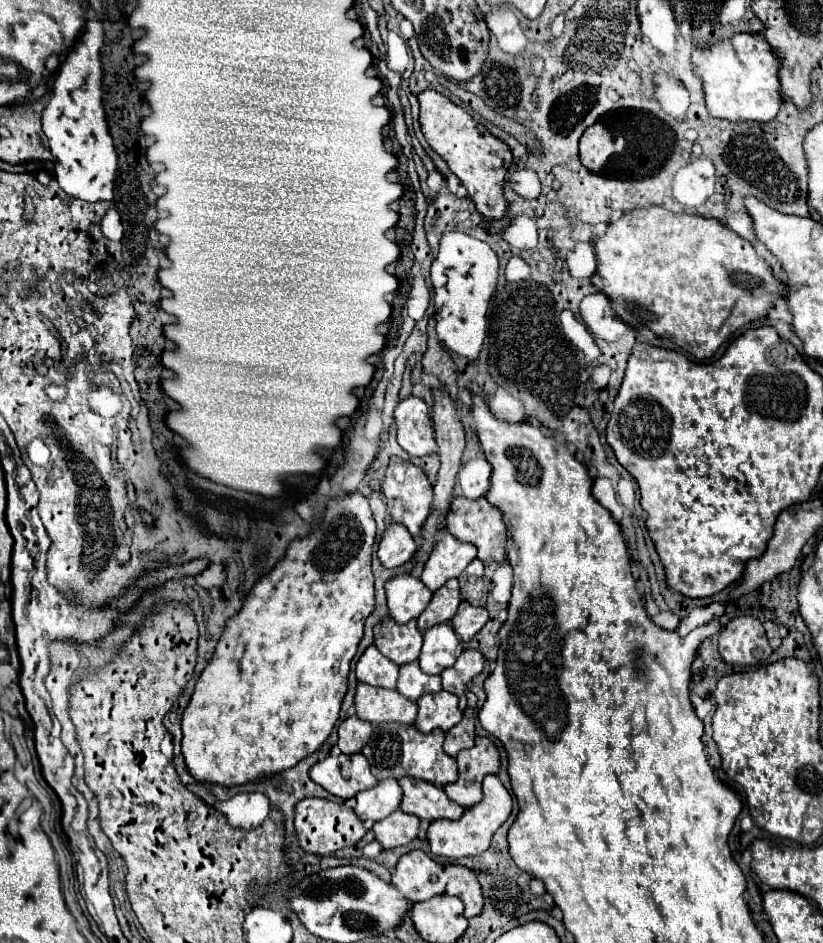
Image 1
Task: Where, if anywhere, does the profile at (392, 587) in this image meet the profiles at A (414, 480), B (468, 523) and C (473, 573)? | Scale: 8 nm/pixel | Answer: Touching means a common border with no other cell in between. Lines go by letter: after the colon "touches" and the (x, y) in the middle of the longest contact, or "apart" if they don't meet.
A: apart
B: apart
C: apart

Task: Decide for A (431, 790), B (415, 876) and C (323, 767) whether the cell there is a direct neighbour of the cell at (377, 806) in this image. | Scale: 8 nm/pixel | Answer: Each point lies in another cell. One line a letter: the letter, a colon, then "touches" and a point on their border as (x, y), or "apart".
A: touches (402, 792)
B: apart
C: touches (366, 789)

